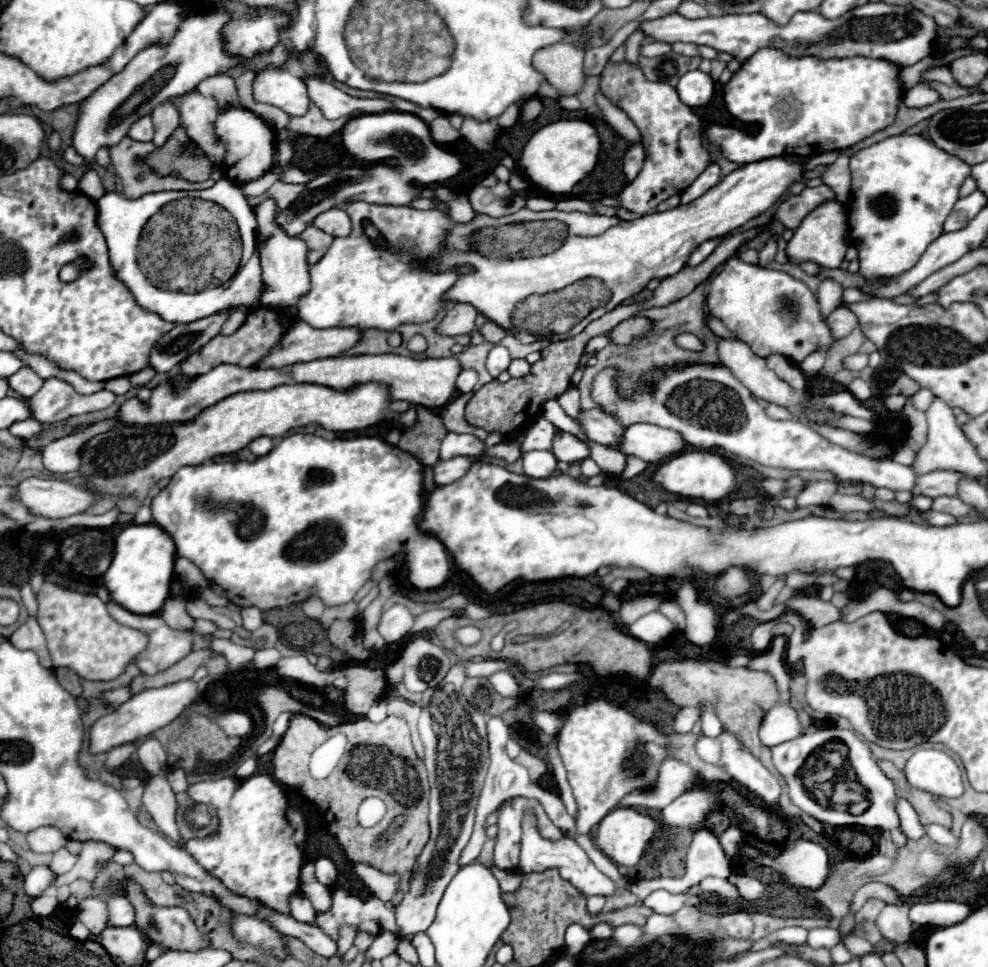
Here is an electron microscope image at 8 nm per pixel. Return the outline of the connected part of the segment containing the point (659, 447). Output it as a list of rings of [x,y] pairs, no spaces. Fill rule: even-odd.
[[[631,424],[625,428],[621,440],[613,446],[625,456],[637,456],[645,462],[659,462],[685,448],[679,432],[655,424]]]

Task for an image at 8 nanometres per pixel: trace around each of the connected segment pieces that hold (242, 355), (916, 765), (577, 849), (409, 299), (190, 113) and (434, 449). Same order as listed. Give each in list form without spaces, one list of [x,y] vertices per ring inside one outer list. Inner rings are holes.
[[[273,308],[251,310],[247,320],[243,322],[243,326],[235,334],[231,334],[231,336],[219,334],[213,340],[209,340],[209,344],[205,344],[199,352],[191,354],[187,360],[181,362],[179,372],[189,372],[189,376],[199,376],[219,364],[253,366],[253,364],[257,364],[257,360],[261,360],[261,356],[267,356],[281,342],[281,338],[289,330],[289,326],[291,326],[291,320],[283,314],[283,310],[273,310]]]
[[[917,750],[905,766],[911,786],[939,798],[959,798],[963,780],[957,762],[943,750]]]
[[[525,814],[523,820],[523,838],[521,838],[521,862],[519,862],[519,870],[521,872],[543,872],[547,868],[557,868],[561,878],[569,880],[579,892],[583,892],[585,896],[593,896],[593,894],[603,894],[603,896],[611,896],[615,892],[615,884],[595,868],[595,864],[591,862],[591,858],[585,854],[585,850],[569,836],[563,836],[563,840],[545,840],[539,834],[539,828],[535,824],[535,818],[531,814]]]
[[[351,202],[347,214],[353,222],[353,232],[347,238],[335,238],[327,254],[311,266],[311,288],[297,302],[299,320],[311,324],[313,328],[345,328],[357,326],[361,330],[379,328],[395,330],[405,322],[427,322],[431,320],[447,302],[443,294],[455,284],[459,272],[435,274],[421,268],[421,262],[443,248],[451,220],[439,210],[415,210],[409,206],[379,206],[369,202]]]
[[[197,90],[191,92],[191,94],[185,94],[181,98],[181,108],[179,108],[179,114],[181,114],[181,126],[187,130],[187,136],[199,144],[199,148],[209,156],[211,162],[215,164],[221,164],[223,160],[223,154],[225,154],[225,142],[221,142],[215,136],[215,116],[217,116],[217,102],[213,98],[205,98],[201,96]]]
[[[417,406],[417,414],[419,414],[419,424],[413,430],[405,430],[397,446],[403,452],[415,456],[421,464],[433,466],[439,460],[439,446],[447,430],[443,428],[443,422],[437,412]]]

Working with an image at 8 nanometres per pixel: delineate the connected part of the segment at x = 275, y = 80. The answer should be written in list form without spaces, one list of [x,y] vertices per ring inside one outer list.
[[[269,68],[257,72],[253,92],[255,100],[277,106],[289,116],[305,116],[311,106],[305,80],[293,76],[285,68]]]

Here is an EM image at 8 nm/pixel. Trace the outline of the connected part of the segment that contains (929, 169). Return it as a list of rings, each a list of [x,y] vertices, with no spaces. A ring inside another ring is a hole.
[[[919,134],[891,136],[851,156],[853,186],[849,194],[849,226],[851,242],[859,252],[859,274],[867,280],[879,276],[895,276],[907,272],[917,264],[925,248],[943,234],[943,222],[949,216],[953,204],[959,200],[959,186],[971,174],[971,166],[961,158],[947,154],[933,142]]]

